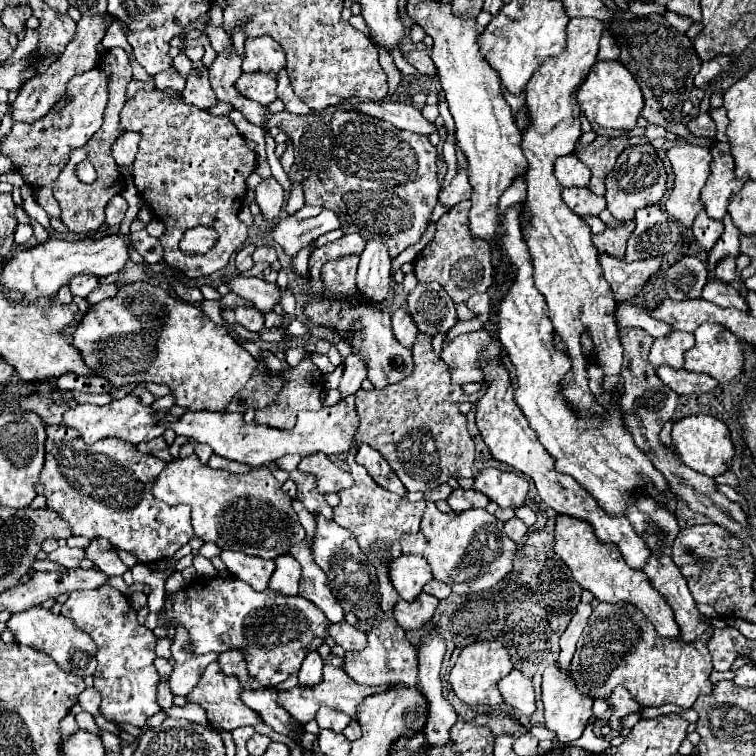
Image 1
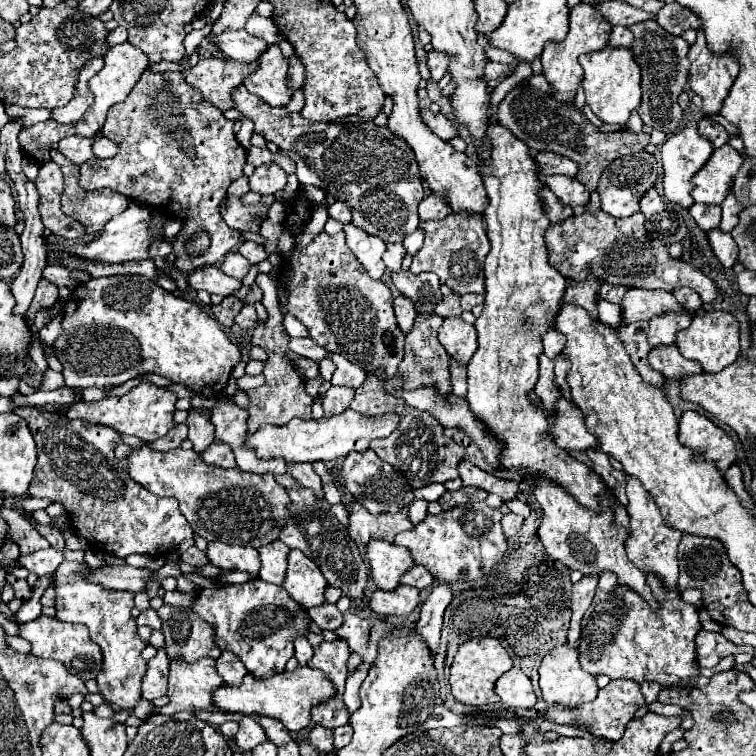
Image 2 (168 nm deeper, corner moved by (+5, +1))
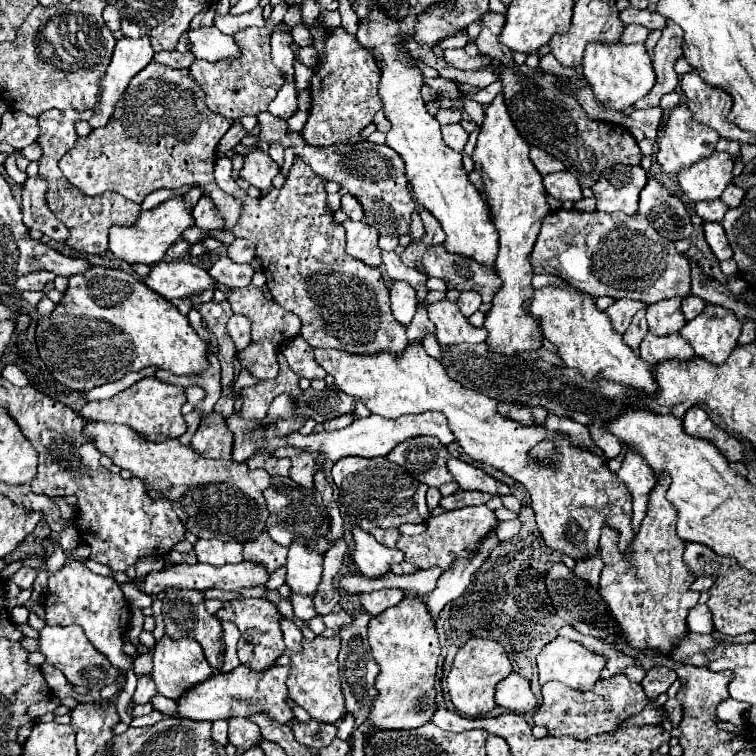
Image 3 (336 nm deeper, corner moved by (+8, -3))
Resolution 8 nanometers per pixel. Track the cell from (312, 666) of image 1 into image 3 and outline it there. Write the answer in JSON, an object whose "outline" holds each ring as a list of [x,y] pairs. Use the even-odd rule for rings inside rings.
{"outline":[[[282,618],[282,632],[284,632],[286,648],[290,652],[300,652],[300,648],[302,648],[302,632],[296,628],[296,624]]]}

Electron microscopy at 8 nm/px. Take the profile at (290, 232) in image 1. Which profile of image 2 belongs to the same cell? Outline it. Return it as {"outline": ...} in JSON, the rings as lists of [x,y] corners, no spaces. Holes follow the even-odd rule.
{"outline":[[[337,200],[335,204],[329,206],[329,216],[335,220],[341,220],[341,222],[351,222],[351,208],[345,202]]]}

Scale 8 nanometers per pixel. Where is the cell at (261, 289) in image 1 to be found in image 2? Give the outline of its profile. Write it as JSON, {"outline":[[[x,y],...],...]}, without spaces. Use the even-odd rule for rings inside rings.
{"outline":[[[217,266],[197,268],[195,272],[189,274],[187,284],[193,290],[207,290],[209,294],[221,294],[221,296],[231,296],[235,290],[241,288],[239,280],[225,276]]]}

